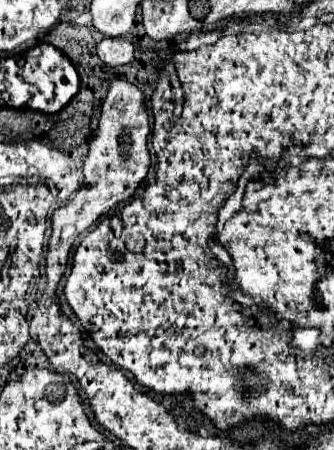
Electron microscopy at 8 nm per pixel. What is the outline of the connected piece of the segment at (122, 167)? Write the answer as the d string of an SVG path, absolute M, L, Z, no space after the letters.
M114 80L102 104L98 132L90 142L90 152L84 160L84 188L74 198L74 206L70 206L66 216L52 216L52 236L46 256L46 286L58 286L62 274L66 272L74 240L86 228L90 228L98 220L98 216L106 214L118 202L128 200L138 184L146 178L150 168L150 152L146 146L148 132L150 122L144 106L144 94L126 80Z

